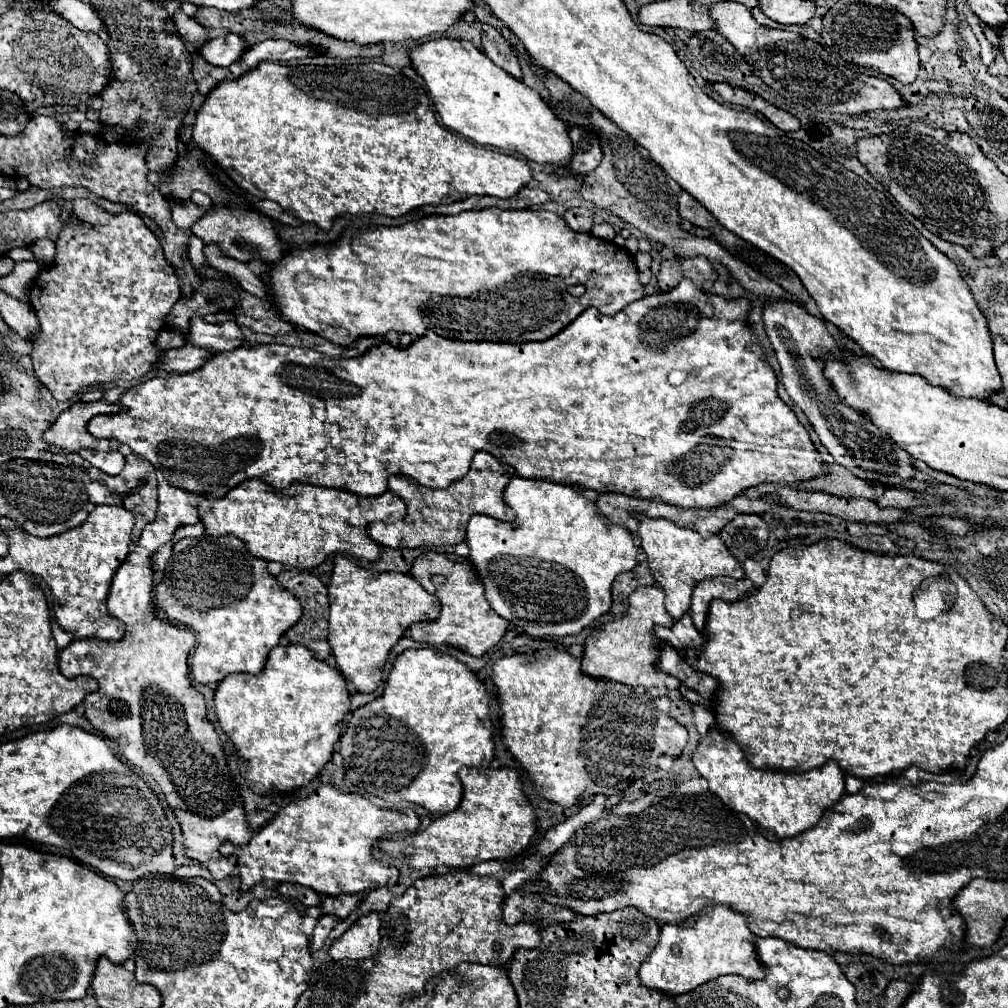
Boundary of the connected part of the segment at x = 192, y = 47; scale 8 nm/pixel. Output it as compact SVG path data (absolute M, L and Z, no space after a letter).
M176 11L176 27L180 31L180 37L184 39L188 51L200 51L200 45L204 45L204 41L208 41L208 29L204 29L204 25L196 23L194 19L190 19L184 11Z

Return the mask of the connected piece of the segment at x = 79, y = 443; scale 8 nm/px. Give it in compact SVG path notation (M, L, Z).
M94 401L94 403L72 403L70 409L62 411L58 419L52 423L52 427L44 433L44 441L68 451L80 451L80 449L96 449L96 451L112 451L114 445L100 445L102 441L94 439L86 431L86 423L100 415L100 413L118 413L124 407L106 403L106 401Z

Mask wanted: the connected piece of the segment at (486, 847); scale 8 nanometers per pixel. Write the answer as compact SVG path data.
M464 767L460 769L458 777L462 783L462 801L456 811L438 817L422 833L410 835L406 839L382 841L380 851L390 857L400 857L404 865L414 869L466 869L490 859L512 861L514 857L518 857L536 835L536 815L526 801L518 771L508 767Z

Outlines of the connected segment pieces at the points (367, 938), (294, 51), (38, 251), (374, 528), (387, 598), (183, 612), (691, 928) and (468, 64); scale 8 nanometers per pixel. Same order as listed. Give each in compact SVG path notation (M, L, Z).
M376 911L360 917L330 947L332 959L366 959L372 957L380 943L380 915Z
M268 39L252 45L252 49L240 57L240 63L244 63L246 69L252 69L260 61L290 61L312 55L320 55L320 49L314 49L312 45L292 45L290 41L282 39Z
M38 241L38 243L32 245L32 253L36 257L36 263L40 263L42 269L46 269L54 263L56 245L52 245L52 241Z
M480 451L474 455L472 467L466 477L454 481L446 489L428 489L420 483L414 483L408 477L394 475L388 479L388 489L400 495L406 503L406 517L392 525L386 523L370 523L368 537L380 545L406 549L406 547L450 547L464 541L466 523L474 513L484 513L500 521L514 521L512 509L504 505L502 491L514 477L514 471L508 465L498 463L490 453Z
M342 555L334 559L328 593L328 643L338 671L346 681L354 683L360 693L374 693L378 689L384 661L410 623L432 621L440 615L440 601L432 597L412 575L366 571Z
M236 537L182 539L174 545L170 559L178 563L180 575L178 569L172 577L164 575L164 581L154 587L154 597L168 621L178 621L196 635L194 679L216 685L230 673L260 673L270 649L300 619L298 599L282 589L266 571L266 561L252 557Z
M724 905L707 906L696 917L690 917L684 923L662 925L660 941L658 941L656 949L640 967L640 981L650 989L656 989L668 997L676 997L676 995L696 989L698 985L702 985L706 981L718 979L720 975L742 975L746 979L762 979L764 969L758 961L754 941L756 941L756 935L748 929L746 919L742 915L726 909Z
M446 37L434 39L412 47L410 57L414 69L426 81L436 111L448 129L478 145L516 153L528 161L568 173L568 161L572 161L572 139L564 121L552 113L538 91L514 79L510 73L504 73L470 41Z

